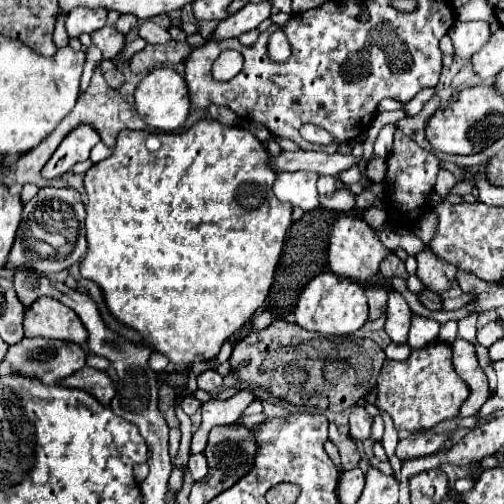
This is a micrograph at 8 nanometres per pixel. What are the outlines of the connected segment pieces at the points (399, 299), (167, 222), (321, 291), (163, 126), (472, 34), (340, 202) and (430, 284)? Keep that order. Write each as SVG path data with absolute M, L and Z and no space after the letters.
M395 289L389 291L387 297L387 313L385 313L385 331L395 343L405 343L407 341L407 331L409 331L409 319L411 319L411 309L403 295Z
M201 119L193 127L179 131L179 133L159 133L161 149L149 151L145 147L145 131L121 131L117 135L117 145L113 149L113 155L101 163L95 163L85 173L85 191L87 191L87 243L89 251L81 263L81 275L99 283L103 289L107 307L111 313L125 325L137 329L147 345L153 345L155 351L167 355L173 363L191 365L195 361L207 361L219 355L223 343L241 327L249 323L253 313L265 303L277 261L281 257L285 235L293 223L291 213L293 207L289 203L281 203L273 193L273 183L277 181L277 171L269 163L271 155L267 153L265 145L249 131L233 127L233 125L221 125L219 121L207 121Z
M321 273L309 281L303 289L297 307L295 307L295 321L299 327L307 331L317 331L323 335L349 335L361 329L369 319L369 307L365 299L365 289L345 277L335 273Z
M157 67L153 71L149 71L137 85L135 93L135 111L139 113L139 117L153 129L157 131L177 131L187 115L189 115L189 89L185 79L171 67Z
M469 21L469 23L455 23L449 29L449 37L455 47L455 55L461 59L473 57L491 37L487 21Z
M339 189L335 193L329 193L325 197L319 197L321 205L327 209L333 209L337 213L347 213L351 209L355 209L355 195L347 189Z
M425 247L421 253L417 253L417 263L419 263L417 277L425 283L427 289L431 289L435 293L443 293L455 281L455 273L457 273L455 265L433 255L433 251L429 247Z

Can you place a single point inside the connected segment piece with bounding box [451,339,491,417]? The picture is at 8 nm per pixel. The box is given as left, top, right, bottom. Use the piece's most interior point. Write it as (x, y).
(464, 357)

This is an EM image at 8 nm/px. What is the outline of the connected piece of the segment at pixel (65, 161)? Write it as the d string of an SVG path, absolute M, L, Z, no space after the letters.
M81 125L81 129L73 129L73 133L69 133L69 137L65 137L65 141L47 161L41 175L45 179L53 179L53 177L67 173L75 163L89 159L89 151L97 143L99 143L99 137L97 137L97 133L93 133L93 129L89 129L85 125Z

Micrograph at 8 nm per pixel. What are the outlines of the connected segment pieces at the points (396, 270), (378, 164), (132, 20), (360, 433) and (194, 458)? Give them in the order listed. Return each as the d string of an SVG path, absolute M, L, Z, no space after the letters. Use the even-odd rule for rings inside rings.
M391 253L389 257L385 257L385 259L381 261L381 269L379 269L379 273L381 273L385 279L389 279L389 277L393 277L393 275L407 279L405 263L403 263L395 253Z
M375 157L373 161L369 161L369 165L367 165L367 179L369 181L383 181L385 175L387 175L387 163L383 157L381 159Z
M121 15L121 17L117 19L117 23L115 23L115 29L117 29L119 33L127 35L135 25L137 25L137 17L133 17L133 15Z
M357 405L351 415L349 415L349 429L351 429L351 437L355 439L367 439L371 435L371 425L373 425L373 417L365 411L363 405Z
M203 453L191 455L187 467L189 467L189 471L191 471L191 475L193 475L195 481L201 481L207 475L207 471L209 471L209 465L207 465L207 459L205 459Z

